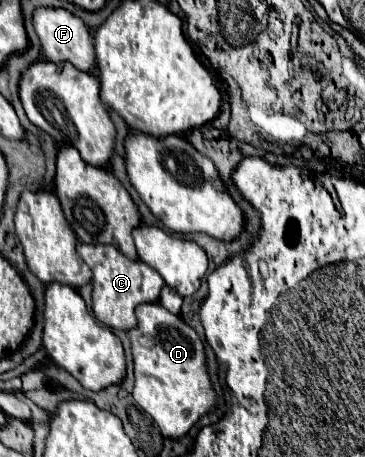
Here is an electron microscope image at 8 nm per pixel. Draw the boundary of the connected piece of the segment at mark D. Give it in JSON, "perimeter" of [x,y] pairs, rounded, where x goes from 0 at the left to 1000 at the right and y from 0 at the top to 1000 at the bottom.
{"perimeter":[[[381,665],[370,687],[381,709],[353,722],[370,792],[364,871],[425,919],[447,954],[490,963],[595,884],[595,862],[567,814],[562,761],[540,726],[441,665]]]}

